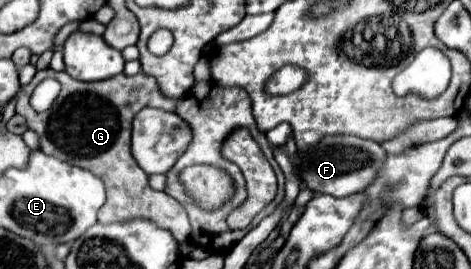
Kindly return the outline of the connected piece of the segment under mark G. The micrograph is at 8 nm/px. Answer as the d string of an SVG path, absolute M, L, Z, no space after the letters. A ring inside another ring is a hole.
M43 69L37 71L33 81L21 87L17 95L17 113L23 115L27 119L27 127L37 133L41 151L75 167L87 169L105 183L107 201L99 211L101 223L145 217L155 221L159 227L169 229L179 243L185 243L191 231L185 207L181 207L181 203L177 203L177 199L169 197L167 193L153 191L147 183L147 173L131 155L131 121L133 115L145 107L175 111L175 99L163 97L159 93L157 81L145 73L137 73L133 77L121 73L105 81L83 83L69 77L65 71L57 73L53 69ZM43 77L55 77L61 83L61 93L49 111L37 113L29 105L29 97Z

